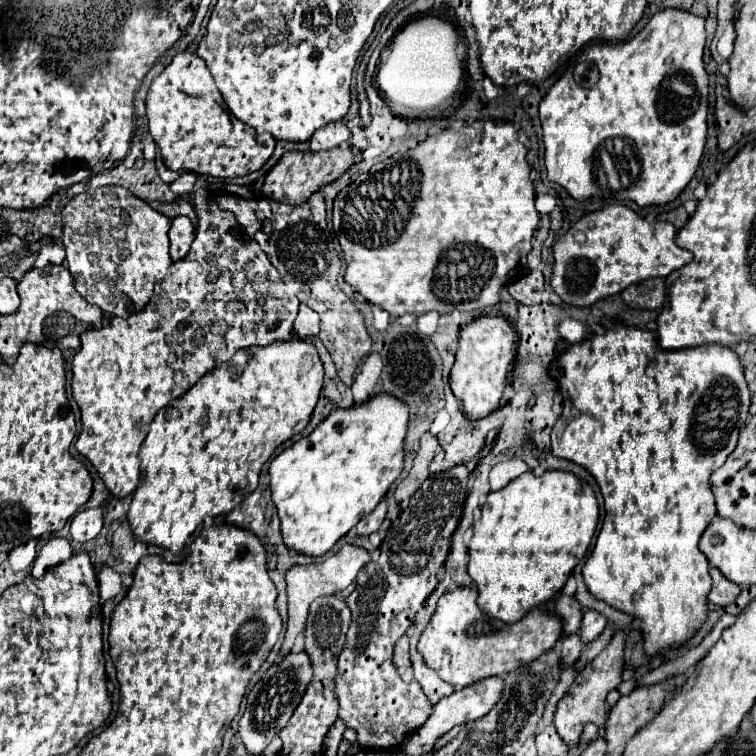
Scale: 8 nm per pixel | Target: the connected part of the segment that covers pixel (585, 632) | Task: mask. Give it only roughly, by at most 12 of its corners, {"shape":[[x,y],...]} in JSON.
{"shape":[[588,609],[582,619],[582,643],[592,643],[606,627],[606,617]]}

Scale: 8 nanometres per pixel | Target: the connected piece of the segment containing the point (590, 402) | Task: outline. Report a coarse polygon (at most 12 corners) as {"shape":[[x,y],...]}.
{"shape":[[618,323],[554,361],[606,503],[586,589],[648,657],[708,619],[698,539],[750,391]]}

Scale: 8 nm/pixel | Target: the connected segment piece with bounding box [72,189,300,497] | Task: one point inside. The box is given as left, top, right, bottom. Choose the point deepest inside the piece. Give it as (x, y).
(225, 294)

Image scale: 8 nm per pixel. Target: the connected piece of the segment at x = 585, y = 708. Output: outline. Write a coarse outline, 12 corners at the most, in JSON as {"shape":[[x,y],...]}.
{"shape":[[624,631],[578,673],[556,705],[570,749],[586,723],[604,727],[606,695],[622,681]]}

